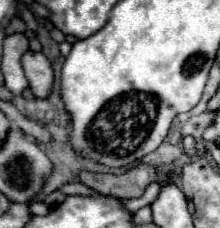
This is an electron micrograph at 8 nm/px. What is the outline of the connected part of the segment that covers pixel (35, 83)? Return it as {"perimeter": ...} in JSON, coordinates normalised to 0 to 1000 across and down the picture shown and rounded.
{"perimeter":[[[114,224],[95,250],[123,355],[132,355],[132,390],[150,399],[159,425],[214,425],[232,364],[241,364],[241,303],[232,276],[214,268],[214,250],[177,224]]]}

